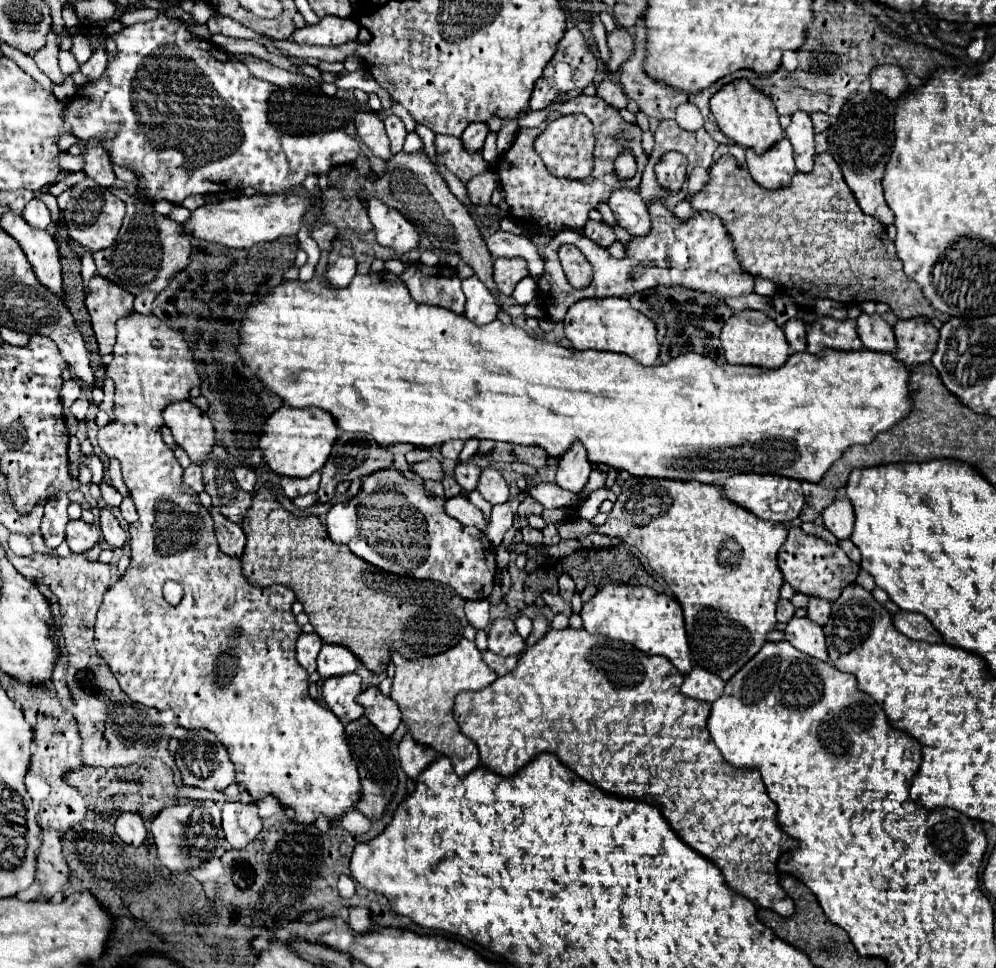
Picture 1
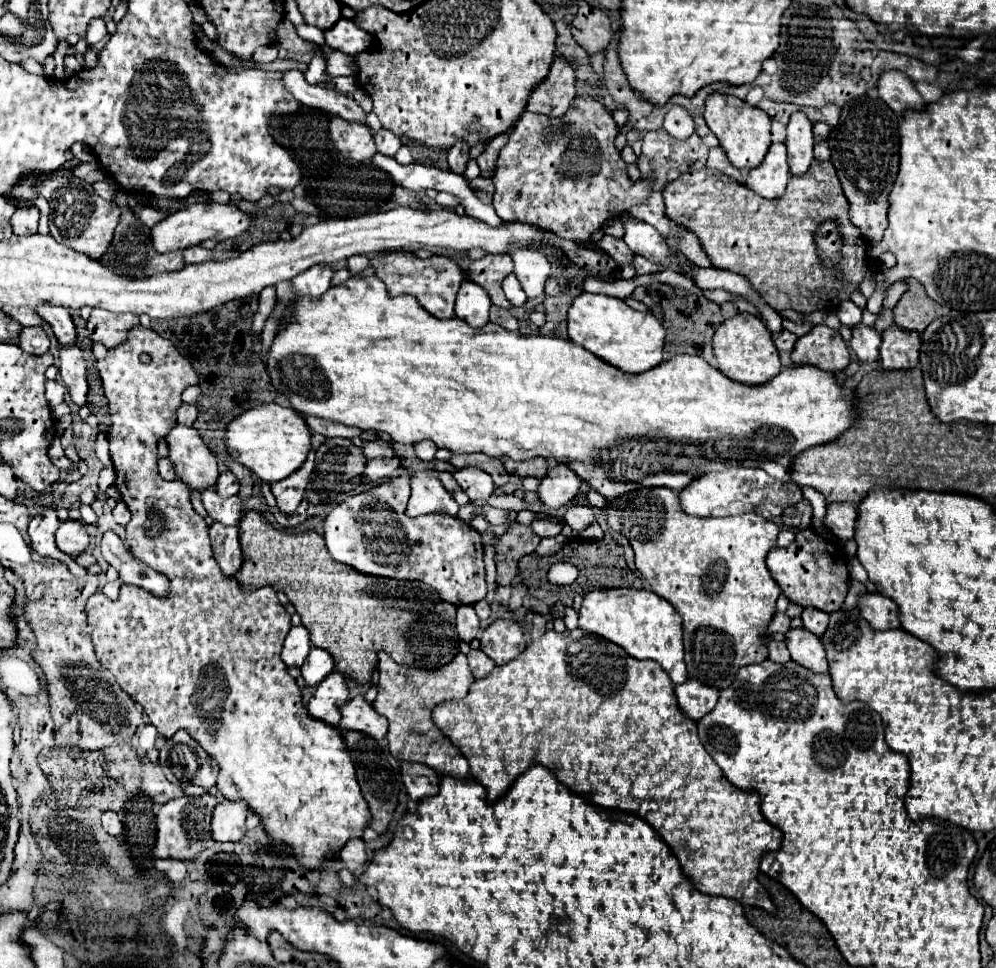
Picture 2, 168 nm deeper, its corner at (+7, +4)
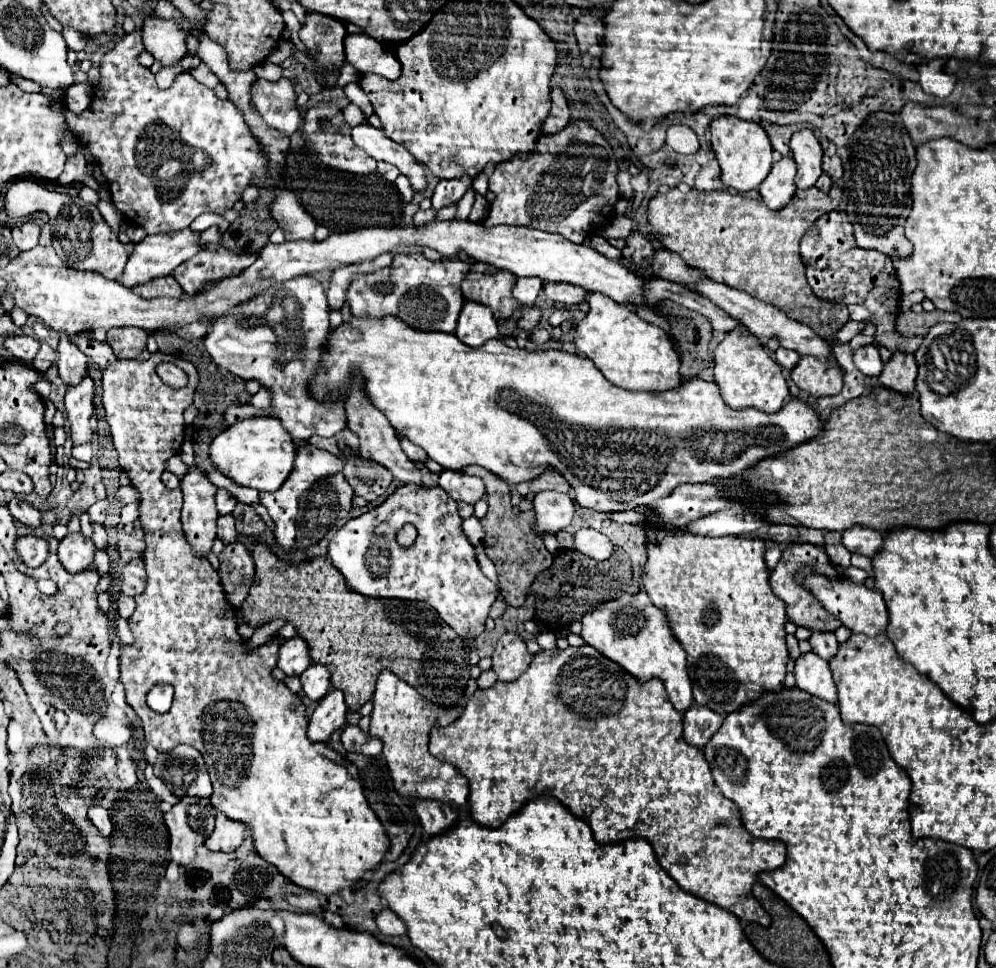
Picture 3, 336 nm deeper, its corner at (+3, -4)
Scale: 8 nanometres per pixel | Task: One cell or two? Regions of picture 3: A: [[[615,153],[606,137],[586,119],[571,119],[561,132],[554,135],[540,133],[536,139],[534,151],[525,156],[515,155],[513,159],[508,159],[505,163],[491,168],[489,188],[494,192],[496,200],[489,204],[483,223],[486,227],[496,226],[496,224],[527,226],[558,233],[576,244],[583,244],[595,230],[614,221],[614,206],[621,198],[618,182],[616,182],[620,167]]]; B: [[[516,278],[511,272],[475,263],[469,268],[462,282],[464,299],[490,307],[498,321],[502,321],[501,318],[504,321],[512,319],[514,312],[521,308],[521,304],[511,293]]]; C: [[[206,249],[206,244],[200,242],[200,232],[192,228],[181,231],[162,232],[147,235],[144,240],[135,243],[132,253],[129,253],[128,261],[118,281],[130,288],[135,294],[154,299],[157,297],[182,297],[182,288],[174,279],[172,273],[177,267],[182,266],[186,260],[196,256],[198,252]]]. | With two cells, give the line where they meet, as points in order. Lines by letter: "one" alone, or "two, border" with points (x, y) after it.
A: one
B: one
C: two, border (171, 275), (153, 277), (144, 283), (136, 284), (131, 289)

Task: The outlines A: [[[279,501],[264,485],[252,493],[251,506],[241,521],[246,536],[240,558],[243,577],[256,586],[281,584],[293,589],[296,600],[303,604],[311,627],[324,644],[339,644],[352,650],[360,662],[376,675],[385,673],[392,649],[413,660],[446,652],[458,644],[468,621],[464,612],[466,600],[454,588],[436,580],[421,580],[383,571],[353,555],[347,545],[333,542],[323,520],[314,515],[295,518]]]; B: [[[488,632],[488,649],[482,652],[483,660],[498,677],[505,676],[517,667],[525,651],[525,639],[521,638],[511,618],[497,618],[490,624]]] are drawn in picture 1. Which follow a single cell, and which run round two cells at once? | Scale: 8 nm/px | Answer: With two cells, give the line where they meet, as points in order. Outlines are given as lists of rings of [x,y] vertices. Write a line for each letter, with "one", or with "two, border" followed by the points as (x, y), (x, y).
A: one
B: two, border (488, 649), (504, 656), (521, 653)

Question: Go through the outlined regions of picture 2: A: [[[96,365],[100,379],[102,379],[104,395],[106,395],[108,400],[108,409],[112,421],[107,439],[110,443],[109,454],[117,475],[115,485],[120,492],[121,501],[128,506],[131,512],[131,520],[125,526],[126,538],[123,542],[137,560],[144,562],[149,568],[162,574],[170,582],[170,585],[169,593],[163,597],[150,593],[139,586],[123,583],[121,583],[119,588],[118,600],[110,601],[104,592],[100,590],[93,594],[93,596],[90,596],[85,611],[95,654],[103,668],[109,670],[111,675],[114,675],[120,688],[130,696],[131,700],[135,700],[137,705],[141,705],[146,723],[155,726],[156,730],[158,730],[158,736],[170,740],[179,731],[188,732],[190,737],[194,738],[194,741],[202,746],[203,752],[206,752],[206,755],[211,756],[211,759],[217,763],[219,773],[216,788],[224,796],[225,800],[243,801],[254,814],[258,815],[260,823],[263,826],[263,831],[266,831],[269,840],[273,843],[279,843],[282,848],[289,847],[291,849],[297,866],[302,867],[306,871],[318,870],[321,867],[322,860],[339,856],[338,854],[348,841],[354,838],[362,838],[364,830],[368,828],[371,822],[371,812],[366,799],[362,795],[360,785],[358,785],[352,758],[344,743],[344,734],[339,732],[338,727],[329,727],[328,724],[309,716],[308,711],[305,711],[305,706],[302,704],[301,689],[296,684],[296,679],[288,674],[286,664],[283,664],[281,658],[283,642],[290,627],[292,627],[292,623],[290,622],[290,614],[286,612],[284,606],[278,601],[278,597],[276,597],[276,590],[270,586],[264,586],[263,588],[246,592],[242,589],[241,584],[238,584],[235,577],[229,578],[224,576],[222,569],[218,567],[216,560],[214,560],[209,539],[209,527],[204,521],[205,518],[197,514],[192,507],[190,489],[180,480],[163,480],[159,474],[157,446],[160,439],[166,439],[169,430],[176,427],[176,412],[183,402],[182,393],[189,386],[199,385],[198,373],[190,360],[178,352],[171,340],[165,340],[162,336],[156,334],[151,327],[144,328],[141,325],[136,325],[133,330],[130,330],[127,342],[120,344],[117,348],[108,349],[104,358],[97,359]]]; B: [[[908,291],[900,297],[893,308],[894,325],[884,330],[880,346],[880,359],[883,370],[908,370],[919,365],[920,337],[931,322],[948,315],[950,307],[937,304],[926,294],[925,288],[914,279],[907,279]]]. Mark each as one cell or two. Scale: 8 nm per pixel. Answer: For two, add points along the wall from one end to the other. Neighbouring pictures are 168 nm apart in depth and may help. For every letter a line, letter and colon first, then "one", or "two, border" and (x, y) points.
A: one
B: two, border (894, 325), (917, 332), (920, 335)

